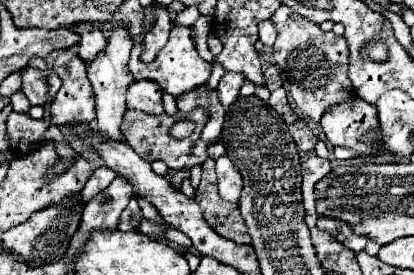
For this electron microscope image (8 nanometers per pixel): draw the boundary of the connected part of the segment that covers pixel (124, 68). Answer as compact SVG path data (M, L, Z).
M118 24L110 30L108 34L108 44L106 48L92 60L92 64L88 64L88 80L92 82L94 88L94 96L96 96L96 122L98 122L98 132L106 138L114 138L118 142L122 142L120 136L120 122L122 116L126 112L126 104L124 104L124 96L128 86L134 82L130 70L128 70L128 58L130 58L130 50L132 50L134 42L128 34L128 30Z

